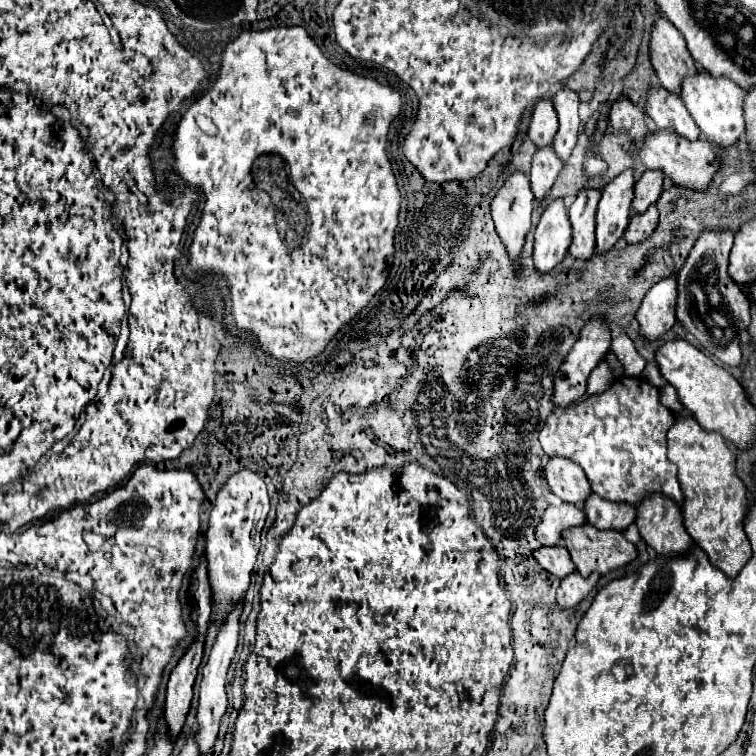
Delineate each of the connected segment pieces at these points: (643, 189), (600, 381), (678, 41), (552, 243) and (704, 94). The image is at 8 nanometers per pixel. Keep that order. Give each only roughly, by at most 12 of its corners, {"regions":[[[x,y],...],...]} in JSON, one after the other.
{"regions":[[[644,172],[634,184],[630,218],[662,194],[662,172]],[[600,362],[588,378],[588,394],[612,384],[612,370]],[[656,18],[650,58],[668,92],[680,96],[680,76],[698,72],[684,38]],[[562,198],[540,216],[534,232],[534,268],[548,274],[572,240]],[[700,72],[682,102],[710,144],[744,134],[744,92]]]}

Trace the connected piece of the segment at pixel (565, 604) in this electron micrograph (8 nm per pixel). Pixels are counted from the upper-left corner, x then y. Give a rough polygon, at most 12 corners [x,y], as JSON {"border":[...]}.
{"border":[[598,574],[566,576],[558,588],[558,604],[578,606],[598,584]]}

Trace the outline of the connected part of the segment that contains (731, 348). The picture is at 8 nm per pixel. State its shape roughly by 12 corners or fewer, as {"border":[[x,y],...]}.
{"border":[[704,232],[678,274],[676,320],[742,362],[750,300],[726,272],[732,232]]}

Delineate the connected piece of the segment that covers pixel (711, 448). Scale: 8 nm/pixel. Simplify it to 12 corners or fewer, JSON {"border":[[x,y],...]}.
{"border":[[676,418],[668,458],[686,532],[734,578],[750,560],[746,488],[718,432]]}

